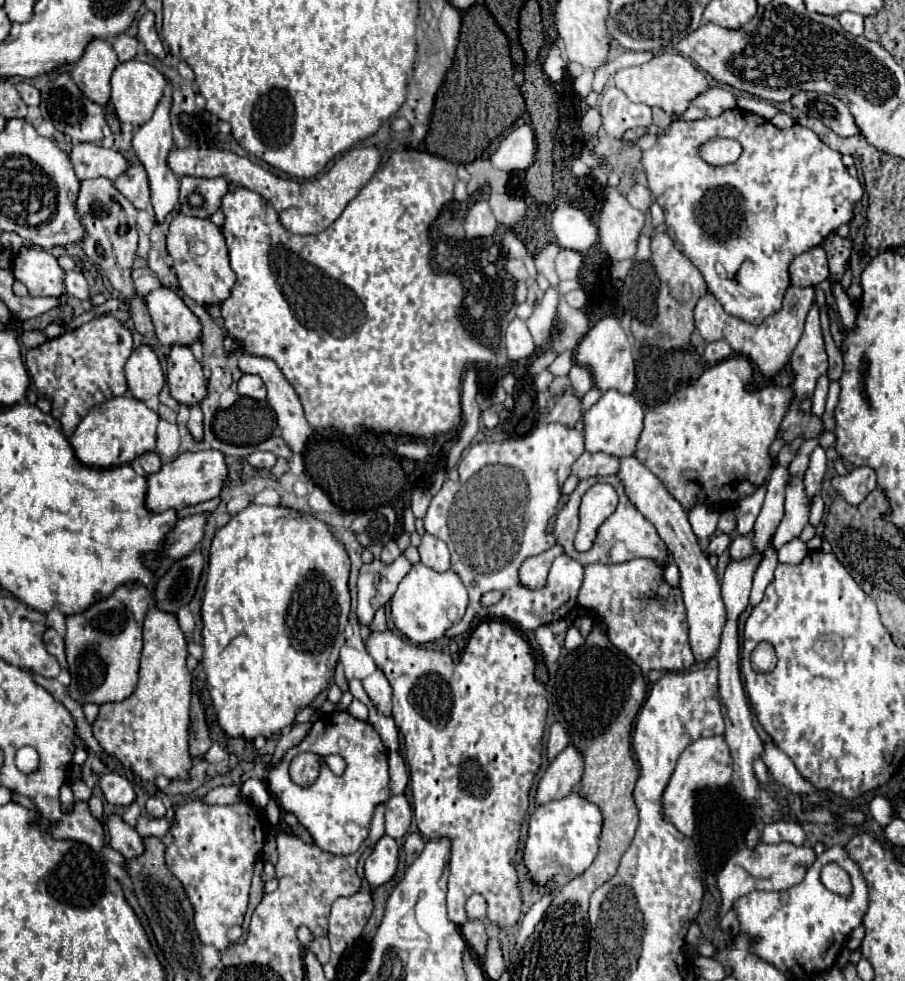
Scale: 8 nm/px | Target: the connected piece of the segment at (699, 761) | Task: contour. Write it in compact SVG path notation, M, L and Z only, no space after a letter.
M707 737L707 739L699 739L693 741L679 757L677 767L671 775L671 781L665 789L663 795L663 807L665 807L665 817L683 833L683 835L693 835L695 831L695 803L697 803L697 793L705 787L713 787L721 789L725 785L729 785L731 781L731 773L733 773L733 759L727 753L727 743L725 739L719 737Z

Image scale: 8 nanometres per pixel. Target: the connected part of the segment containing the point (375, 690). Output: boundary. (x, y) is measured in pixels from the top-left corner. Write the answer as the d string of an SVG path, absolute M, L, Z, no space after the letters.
M375 671L373 675L365 677L363 679L363 687L371 699L371 703L375 705L375 709L389 717L391 715L391 687L389 687L389 681L385 679L383 671Z

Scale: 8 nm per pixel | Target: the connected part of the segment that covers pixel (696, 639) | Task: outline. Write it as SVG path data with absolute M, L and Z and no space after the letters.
M623 457L621 469L619 469L619 479L625 485L625 493L627 493L629 501L655 525L659 537L665 541L667 549L675 557L675 563L679 565L679 571L681 571L679 587L683 591L683 601L687 607L689 643L691 643L695 661L703 663L717 653L717 647L721 641L721 631L727 621L727 611L725 611L725 603L721 599L721 585L717 581L717 575L697 543L697 537L687 521L685 509L647 467L643 467L635 457Z

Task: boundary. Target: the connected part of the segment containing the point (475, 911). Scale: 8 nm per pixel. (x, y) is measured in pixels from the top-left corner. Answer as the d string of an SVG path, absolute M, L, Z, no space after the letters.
M471 895L465 903L465 911L469 919L485 919L485 899L481 899L481 895Z

